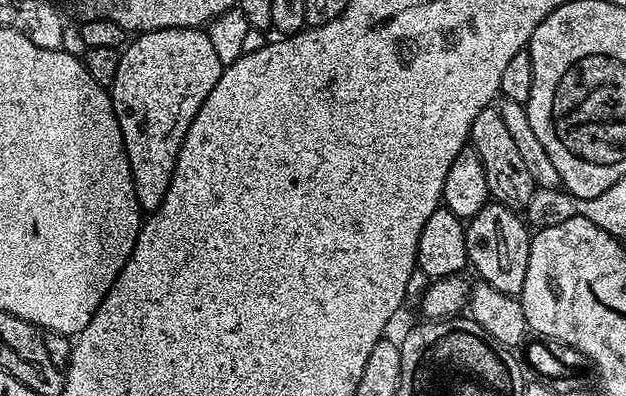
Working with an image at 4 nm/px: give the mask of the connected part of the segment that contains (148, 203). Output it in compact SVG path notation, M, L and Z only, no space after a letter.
M197 27L143 31L119 54L116 81L108 90L124 137L136 201L143 212L155 211L164 201L188 125L192 125L192 117L196 117L208 93L216 89L223 66L209 34Z

